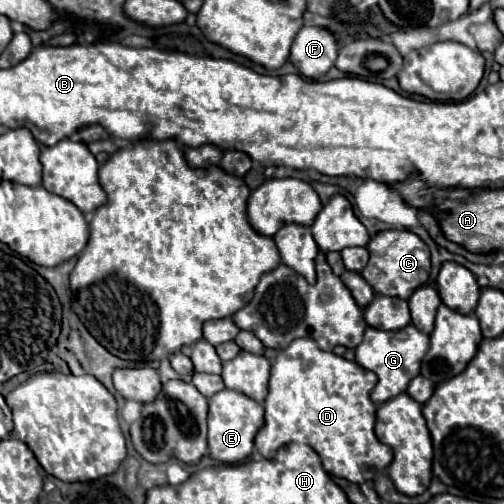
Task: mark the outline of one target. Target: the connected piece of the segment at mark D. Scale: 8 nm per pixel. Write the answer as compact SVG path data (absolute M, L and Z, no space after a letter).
M302 337L292 341L288 347L278 351L270 375L270 391L264 399L264 425L256 433L254 445L262 457L270 459L274 453L288 443L306 443L322 459L322 465L334 477L342 477L350 483L364 483L370 473L384 471L392 461L392 449L378 441L374 435L376 407L370 401L368 393L376 385L376 375L364 371L358 363L338 357L334 353L322 351L314 339Z

